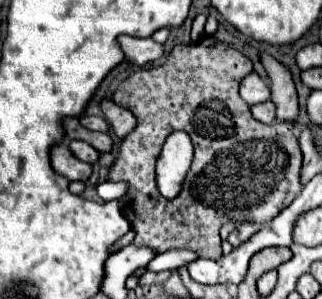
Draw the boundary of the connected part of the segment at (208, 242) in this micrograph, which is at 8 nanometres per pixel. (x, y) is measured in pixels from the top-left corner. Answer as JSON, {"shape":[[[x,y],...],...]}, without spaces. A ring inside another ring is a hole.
{"shape":[[[211,40],[209,44],[207,42],[195,42],[195,44],[177,44],[171,54],[167,56],[167,62],[159,68],[149,68],[149,70],[139,70],[135,74],[131,74],[127,80],[123,80],[119,84],[119,88],[115,90],[113,94],[113,102],[127,108],[135,118],[137,118],[137,126],[135,130],[131,130],[119,144],[119,156],[117,160],[111,164],[109,168],[109,180],[111,182],[125,182],[127,184],[127,192],[123,198],[119,198],[119,206],[121,206],[121,212],[123,216],[129,220],[131,224],[131,230],[135,232],[135,240],[133,244],[135,246],[145,246],[145,248],[151,248],[155,250],[157,254],[161,252],[167,252],[167,250],[193,250],[197,256],[201,258],[209,258],[209,260],[219,260],[221,258],[221,236],[219,236],[219,230],[225,222],[235,222],[235,224],[243,224],[243,222],[269,222],[273,216],[277,216],[283,208],[287,208],[295,196],[303,190],[303,184],[301,184],[301,166],[303,166],[303,154],[301,154],[301,148],[299,148],[299,140],[297,136],[293,134],[293,124],[289,122],[277,122],[275,126],[273,124],[263,124],[263,122],[257,122],[251,112],[249,112],[249,106],[247,102],[243,102],[243,98],[239,96],[239,82],[245,78],[245,74],[249,74],[253,70],[253,64],[247,56],[243,56],[239,50],[235,48],[229,48],[225,46],[223,42],[217,42],[217,40]],[[177,130],[183,130],[191,136],[193,140],[193,148],[195,148],[195,154],[193,154],[193,162],[191,162],[191,168],[183,180],[183,186],[181,186],[181,192],[169,200],[165,196],[161,196],[159,188],[157,188],[157,180],[155,180],[155,162],[157,162],[157,156],[163,148],[163,142],[167,140],[167,136],[171,132],[177,132]]]}

